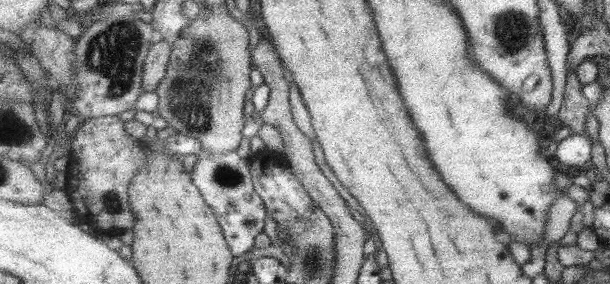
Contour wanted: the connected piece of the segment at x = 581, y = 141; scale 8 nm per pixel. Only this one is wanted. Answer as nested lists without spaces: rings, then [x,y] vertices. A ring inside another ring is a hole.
[[[572,133],[560,144],[557,157],[566,166],[578,166],[586,170],[592,161],[592,138],[588,134]]]

